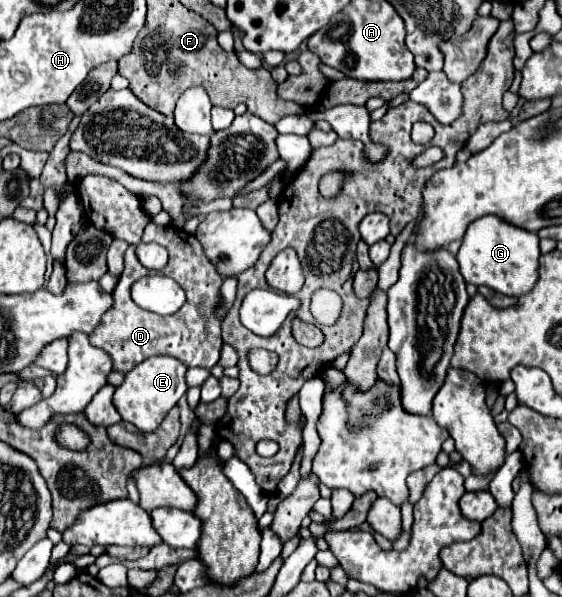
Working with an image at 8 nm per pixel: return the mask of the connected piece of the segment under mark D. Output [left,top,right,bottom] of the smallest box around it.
[90,222,224,372]

